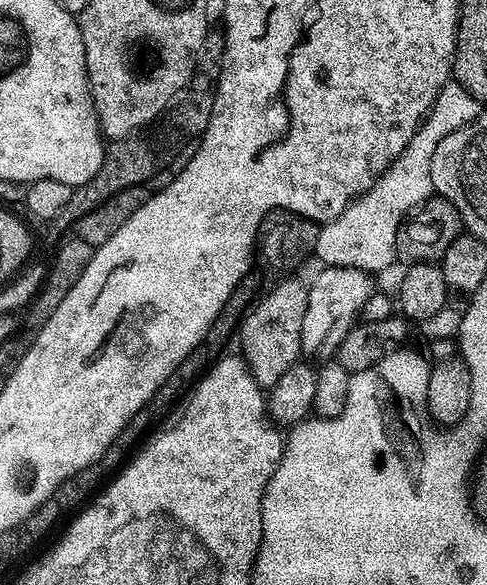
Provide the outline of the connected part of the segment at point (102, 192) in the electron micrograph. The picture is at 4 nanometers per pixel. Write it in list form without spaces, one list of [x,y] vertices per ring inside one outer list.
[[[189,84],[151,123],[132,131],[126,138],[107,143],[104,163],[89,182],[73,189],[66,208],[56,217],[55,229],[71,231],[80,218],[94,212],[104,202],[132,186],[143,186],[155,173],[166,169],[186,144],[204,137],[216,99],[213,87]]]

